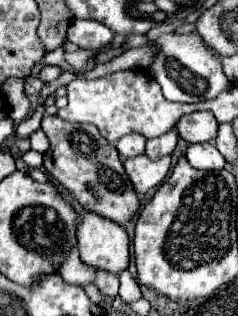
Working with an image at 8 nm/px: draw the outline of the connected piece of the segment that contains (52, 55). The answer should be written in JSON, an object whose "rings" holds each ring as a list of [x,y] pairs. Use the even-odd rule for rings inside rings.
{"rings":[[[61,46],[59,50],[53,50],[53,52],[49,52],[47,56],[43,56],[43,64],[57,64],[57,66],[67,68],[69,64],[65,62],[65,56],[63,56],[63,46]]]}

